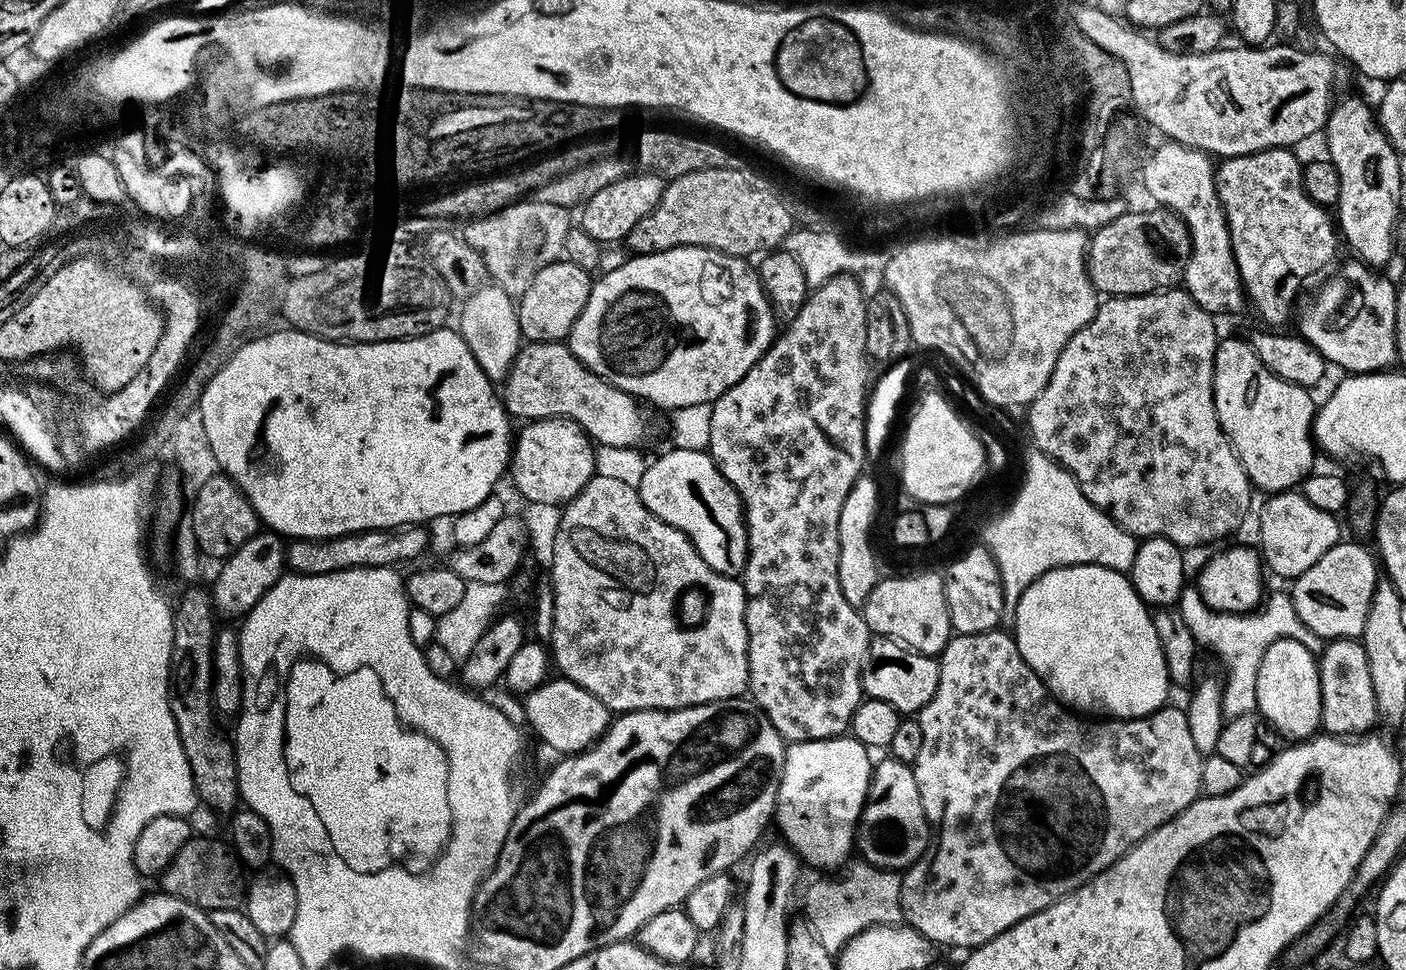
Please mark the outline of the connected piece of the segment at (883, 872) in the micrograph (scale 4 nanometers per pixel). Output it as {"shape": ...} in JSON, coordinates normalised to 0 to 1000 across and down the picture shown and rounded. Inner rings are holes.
{"shape":[[[614,889],[605,891],[600,896],[600,903],[595,907],[579,908],[572,924],[571,943],[583,971],[592,984],[599,980],[613,959],[623,953],[639,954],[642,948],[641,900],[631,895],[622,895],[621,891]]]}

